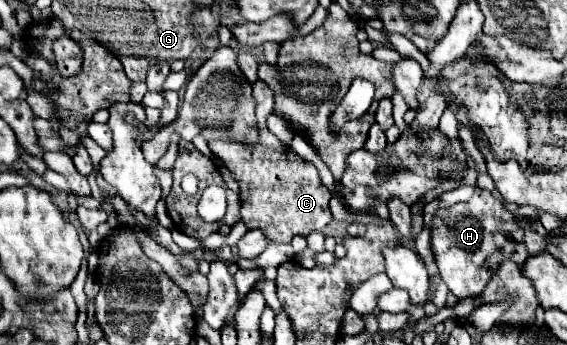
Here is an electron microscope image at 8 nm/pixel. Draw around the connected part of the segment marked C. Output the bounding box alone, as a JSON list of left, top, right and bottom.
[212,82,332,242]

